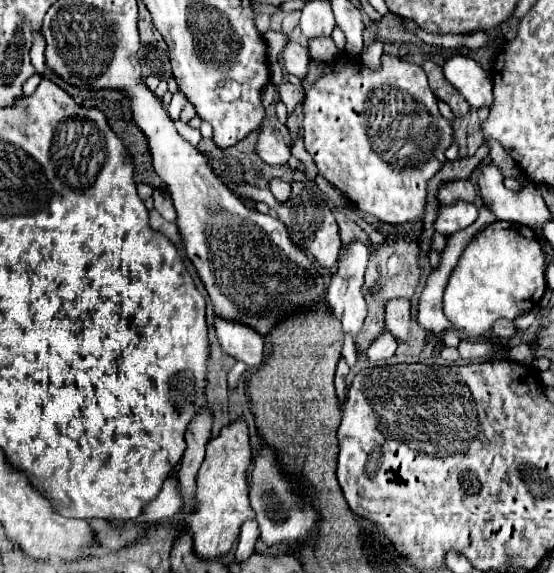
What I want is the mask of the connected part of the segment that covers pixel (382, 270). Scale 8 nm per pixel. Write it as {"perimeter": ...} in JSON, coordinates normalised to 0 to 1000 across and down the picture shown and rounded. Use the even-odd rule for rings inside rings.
{"perimeter":[[[708,410],[690,428],[682,428],[671,445],[661,469],[661,494],[657,494],[657,522],[664,529],[664,550],[657,560],[653,578],[643,588],[643,613],[657,616],[664,602],[693,578],[693,532],[704,518],[744,518],[747,504],[758,487],[758,466],[755,466],[755,442],[758,431],[751,421],[736,421],[729,410]]]}

